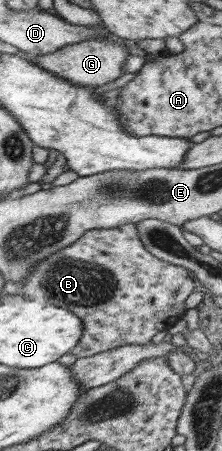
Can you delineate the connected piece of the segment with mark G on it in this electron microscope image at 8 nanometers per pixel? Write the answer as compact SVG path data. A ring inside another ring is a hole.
M104 38L100 41L89 39L88 41L76 42L52 54L45 54L44 57L36 58L36 60L31 61L29 59L29 62L33 62L41 69L49 70L49 72L57 74L59 78L65 78L73 84L96 87L109 84L124 74L121 69L127 57L129 57L127 46Z

